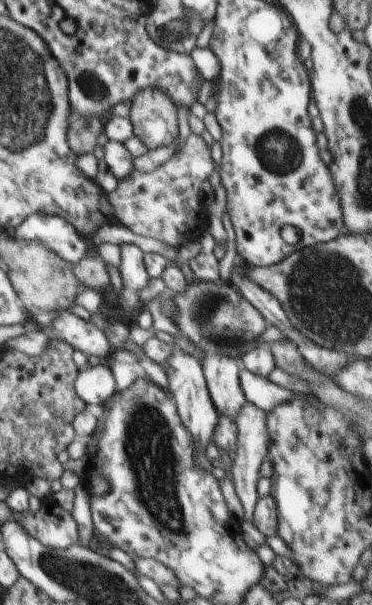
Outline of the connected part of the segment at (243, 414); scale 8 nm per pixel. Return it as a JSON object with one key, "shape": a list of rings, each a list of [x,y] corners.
{"shape":[[[245,401],[234,421],[238,429],[237,449],[235,449],[230,474],[233,476],[234,489],[243,507],[243,520],[252,521],[253,511],[255,511],[255,505],[257,505],[258,499],[257,482],[260,479],[261,464],[268,458],[269,431],[267,430],[266,413],[259,409],[259,407],[253,405],[253,403]]]}

